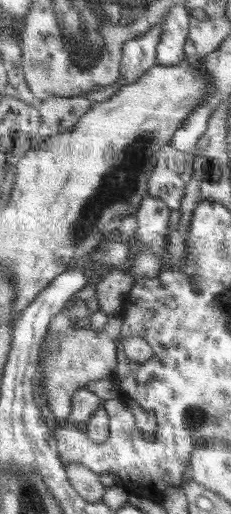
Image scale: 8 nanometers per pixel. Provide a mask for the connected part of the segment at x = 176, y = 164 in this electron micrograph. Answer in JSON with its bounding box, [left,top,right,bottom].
[148,142,194,210]

